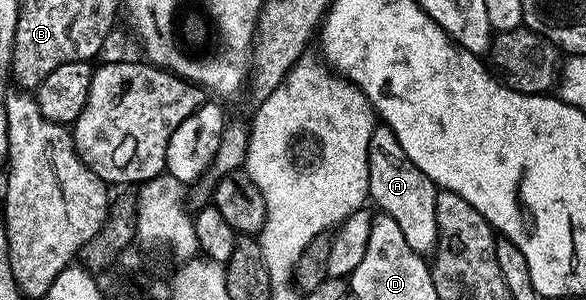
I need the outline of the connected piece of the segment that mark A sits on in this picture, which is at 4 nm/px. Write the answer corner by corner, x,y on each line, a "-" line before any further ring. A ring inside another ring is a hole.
377,126
368,143
368,194
371,203
376,203
383,215
394,218
402,230
402,238
406,238
406,246
419,254
428,254
436,246
436,193
435,182
426,178
414,162
406,158
402,146
398,146
398,138
388,128

